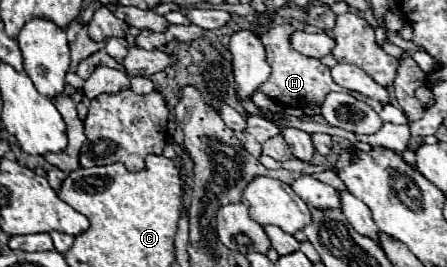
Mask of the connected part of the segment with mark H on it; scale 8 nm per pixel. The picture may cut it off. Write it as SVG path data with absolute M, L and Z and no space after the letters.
M272 24L272 28L262 34L262 44L266 48L266 62L270 64L272 74L258 88L260 92L264 92L276 104L282 104L286 108L306 108L306 106L314 106L314 104L320 106L324 102L324 98L326 98L328 92L346 91L356 99L365 101L377 113L382 110L383 105L377 100L336 86L336 82L330 76L330 68L326 68L320 60L314 60L314 58L308 58L308 56L302 56L300 52L296 52L292 48L292 44L290 44L292 32L294 32L292 24Z

